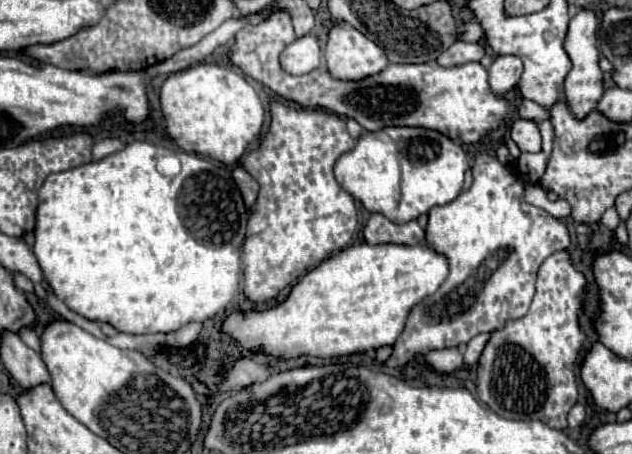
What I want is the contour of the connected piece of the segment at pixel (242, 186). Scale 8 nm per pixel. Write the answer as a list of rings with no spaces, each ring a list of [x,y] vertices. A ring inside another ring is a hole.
[[[240,165],[232,171],[232,177],[234,177],[234,181],[238,183],[238,189],[242,191],[244,203],[246,203],[248,207],[254,205],[256,195],[258,195],[258,183],[256,183],[256,179],[254,179],[244,167],[240,167]]]

